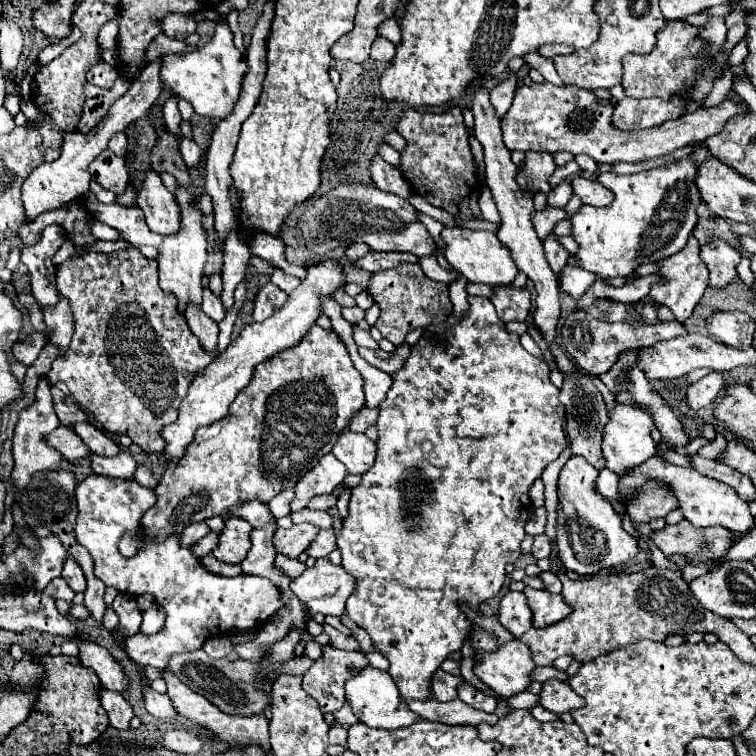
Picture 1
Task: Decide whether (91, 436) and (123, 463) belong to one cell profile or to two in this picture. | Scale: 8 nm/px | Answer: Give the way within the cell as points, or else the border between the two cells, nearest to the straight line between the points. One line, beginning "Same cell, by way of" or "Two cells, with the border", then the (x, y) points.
Two cells, with the border (89, 451), (95, 452), (97, 455), (100, 456), (116, 456), (116, 454), (119, 454), (121, 452), (122, 448)

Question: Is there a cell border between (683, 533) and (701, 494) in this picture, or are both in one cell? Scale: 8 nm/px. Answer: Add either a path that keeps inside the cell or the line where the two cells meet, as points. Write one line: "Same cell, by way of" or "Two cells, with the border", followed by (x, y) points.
Two cells, with the border (683, 519), (688, 520), (688, 522), (690, 524), (693, 524), (696, 528), (722, 526), (722, 528), (727, 528), (732, 533)

